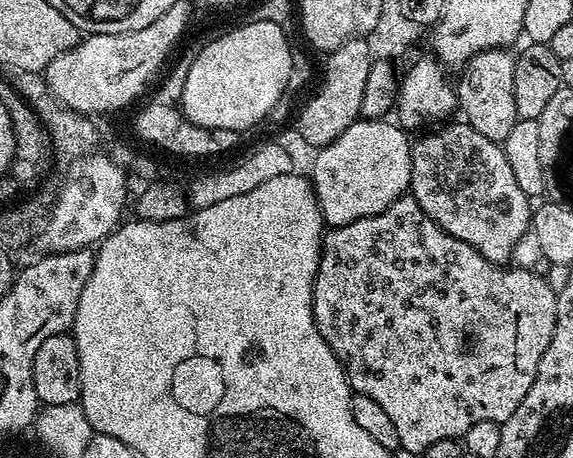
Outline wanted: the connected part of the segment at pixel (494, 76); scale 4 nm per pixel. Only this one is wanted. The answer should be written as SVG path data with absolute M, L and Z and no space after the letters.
M492 49L489 51L482 51L481 53L477 53L470 59L469 62L462 68L461 74L463 76L460 77L459 83L457 82L457 107L461 112L463 110L462 118L472 126L478 133L481 133L482 136L487 137L490 141L493 141L497 144L503 144L505 141L505 137L509 137L510 131L513 129L513 125L520 118L517 113L517 105L513 101L513 77L515 76L515 55L512 54L510 50L507 49Z

